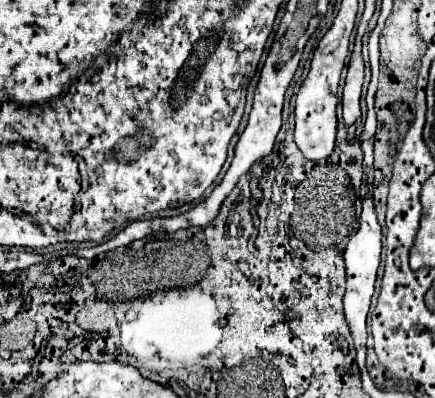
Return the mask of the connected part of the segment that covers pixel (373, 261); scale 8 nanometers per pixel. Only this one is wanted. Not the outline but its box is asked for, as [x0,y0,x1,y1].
[344,201,380,379]

